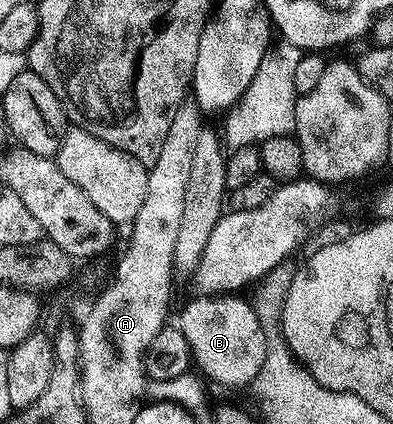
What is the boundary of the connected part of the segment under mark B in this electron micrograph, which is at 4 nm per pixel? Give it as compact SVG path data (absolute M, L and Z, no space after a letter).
M234 293L196 295L183 307L179 319L176 319L176 325L187 341L195 368L207 380L210 378L228 387L249 386L253 382L263 364L268 346L265 328L253 304L242 297Z

